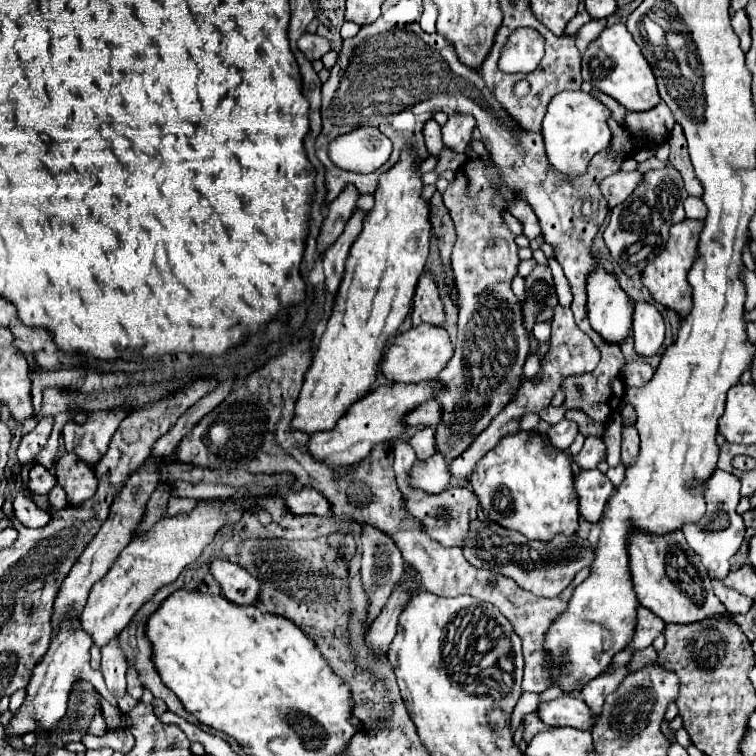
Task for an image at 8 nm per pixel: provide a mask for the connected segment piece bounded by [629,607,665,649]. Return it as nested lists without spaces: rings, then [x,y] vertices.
[[[639,607],[639,617],[637,617],[637,633],[633,641],[629,643],[629,649],[645,649],[649,647],[657,635],[665,631],[665,621],[661,621],[657,615],[653,615],[649,609]]]

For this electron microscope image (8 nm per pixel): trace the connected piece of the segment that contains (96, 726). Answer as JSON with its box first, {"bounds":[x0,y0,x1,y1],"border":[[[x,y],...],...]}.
{"bounds":[87,709,107,737],"border":[[[101,709],[95,711],[93,721],[91,721],[89,727],[87,727],[87,733],[89,733],[89,735],[97,735],[97,737],[101,737],[101,735],[107,733],[107,725],[105,725],[105,719],[103,719],[103,715],[101,715]]]}

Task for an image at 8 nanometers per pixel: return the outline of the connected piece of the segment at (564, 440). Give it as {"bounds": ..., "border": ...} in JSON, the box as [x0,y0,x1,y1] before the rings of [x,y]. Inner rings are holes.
{"bounds":[545,419,579,451],"border":[[[563,419],[563,421],[559,421],[557,425],[549,427],[549,431],[545,433],[545,439],[549,441],[551,447],[555,447],[555,449],[559,449],[559,451],[567,451],[569,445],[573,443],[573,437],[575,437],[577,433],[579,433],[579,431],[577,431],[577,425],[575,425],[573,421],[569,421],[569,419]]]}

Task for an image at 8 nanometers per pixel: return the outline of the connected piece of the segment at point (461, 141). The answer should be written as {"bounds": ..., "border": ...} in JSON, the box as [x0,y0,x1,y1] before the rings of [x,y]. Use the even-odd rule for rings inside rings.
{"bounds":[441,117,473,153],"border":[[[449,117],[441,133],[445,147],[449,147],[455,153],[465,153],[473,133],[473,121],[469,121],[469,117]]]}

